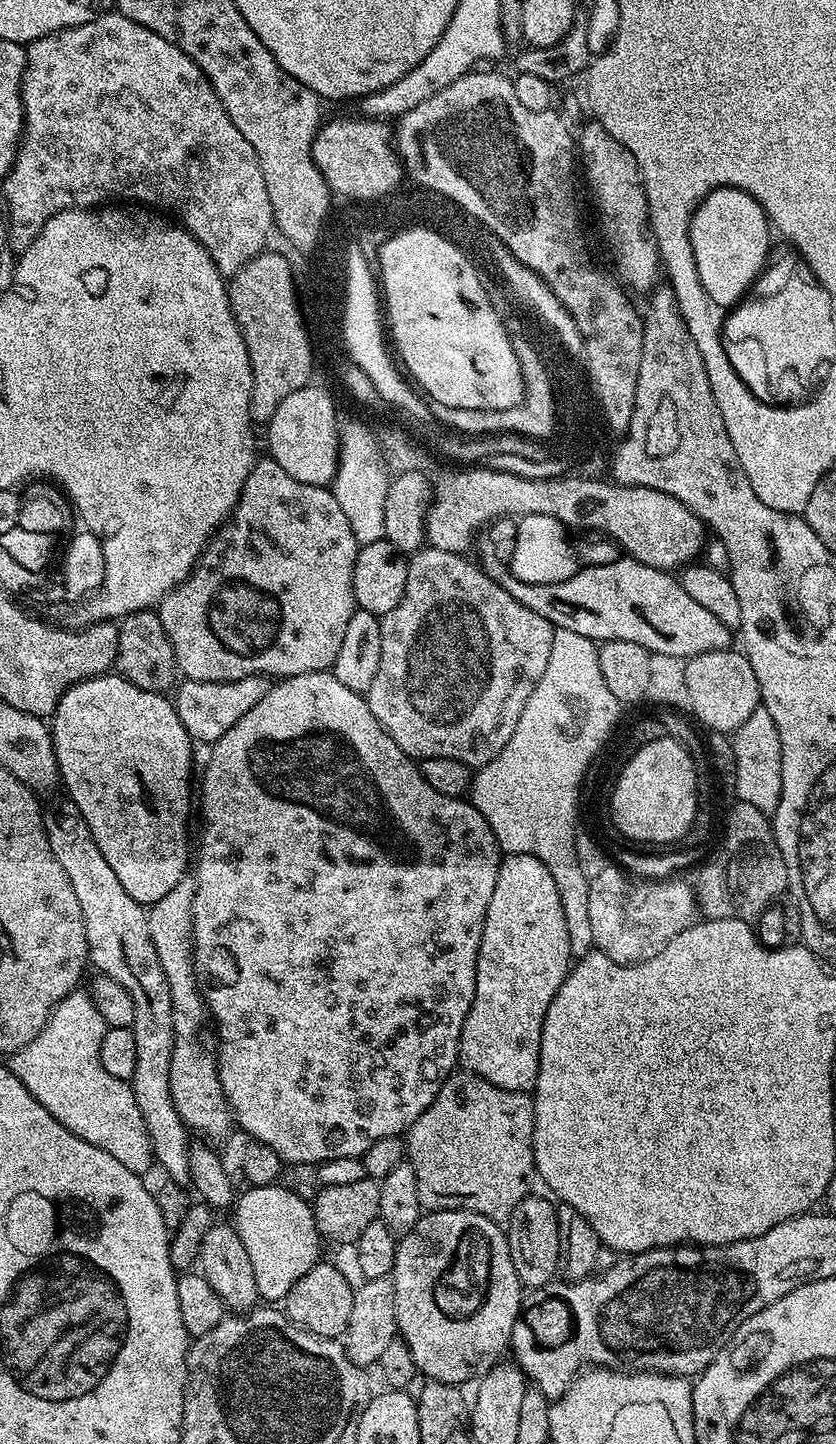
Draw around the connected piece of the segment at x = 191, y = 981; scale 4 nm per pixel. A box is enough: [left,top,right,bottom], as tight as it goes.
[147,878,234,1137]

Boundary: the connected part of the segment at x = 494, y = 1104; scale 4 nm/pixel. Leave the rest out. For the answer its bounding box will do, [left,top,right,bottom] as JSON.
[406,1070,537,1222]

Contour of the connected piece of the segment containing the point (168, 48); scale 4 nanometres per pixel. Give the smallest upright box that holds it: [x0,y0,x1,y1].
[3,10,274,278]

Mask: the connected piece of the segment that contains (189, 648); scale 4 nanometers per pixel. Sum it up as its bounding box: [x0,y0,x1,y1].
[158,458,357,682]

